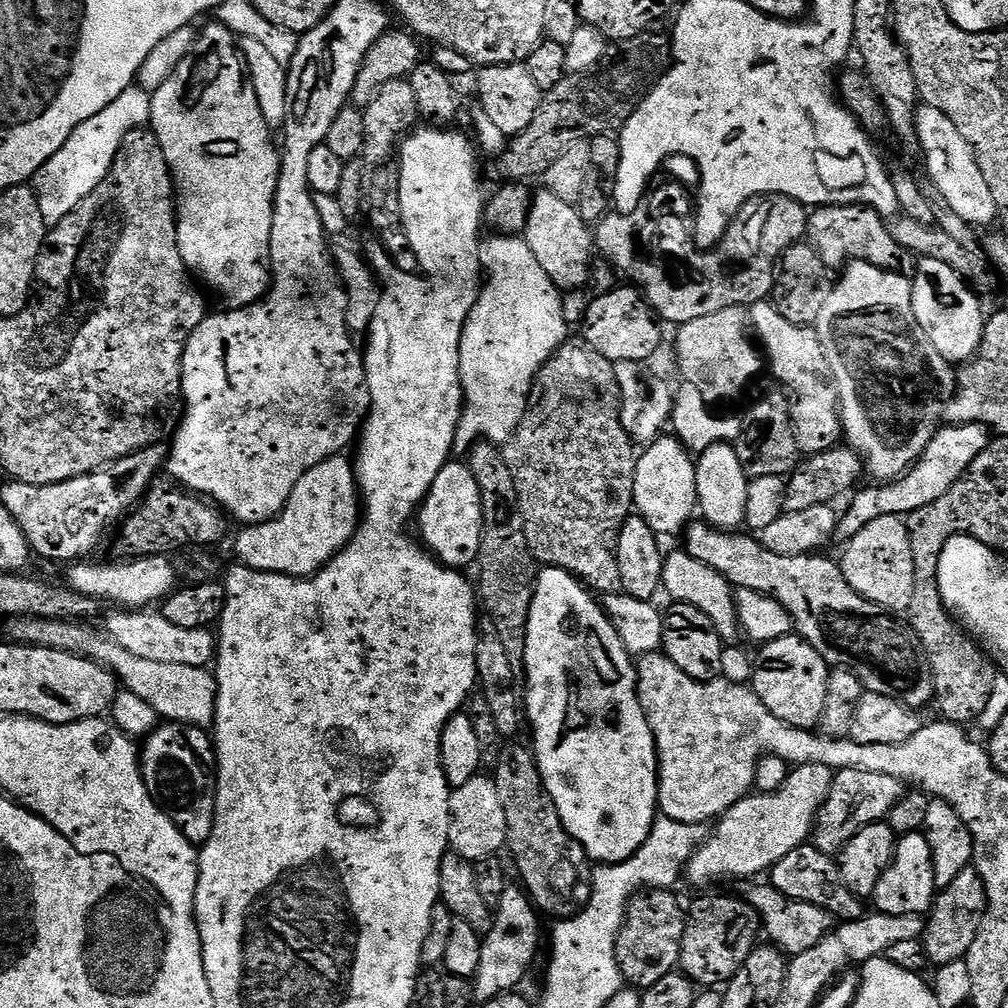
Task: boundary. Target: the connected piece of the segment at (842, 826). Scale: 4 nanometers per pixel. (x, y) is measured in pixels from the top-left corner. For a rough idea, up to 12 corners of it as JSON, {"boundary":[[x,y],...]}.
{"boundary":[[842,770],[816,815],[819,852],[839,853],[906,791],[898,778]]}

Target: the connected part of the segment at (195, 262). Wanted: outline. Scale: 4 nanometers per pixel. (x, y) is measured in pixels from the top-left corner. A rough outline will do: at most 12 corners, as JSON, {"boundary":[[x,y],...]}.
{"boundary":[[208,22],[151,93],[176,245],[232,308],[270,287],[281,153]]}

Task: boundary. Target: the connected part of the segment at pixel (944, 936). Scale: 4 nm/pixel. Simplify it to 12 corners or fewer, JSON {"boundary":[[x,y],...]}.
{"boundary":[[963,868],[927,913],[924,955],[964,960],[985,911],[984,884]]}

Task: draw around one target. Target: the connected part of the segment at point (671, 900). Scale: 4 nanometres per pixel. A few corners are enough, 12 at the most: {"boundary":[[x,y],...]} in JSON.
{"boundary":[[646,888],[625,910],[616,960],[633,989],[680,962],[686,912]]}

